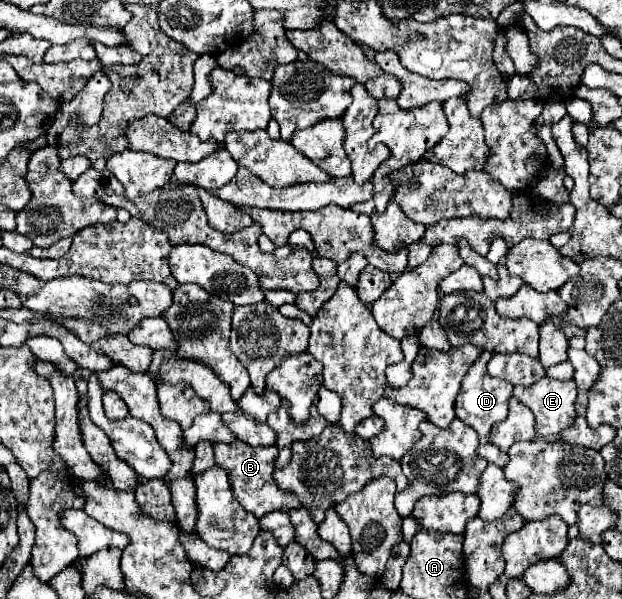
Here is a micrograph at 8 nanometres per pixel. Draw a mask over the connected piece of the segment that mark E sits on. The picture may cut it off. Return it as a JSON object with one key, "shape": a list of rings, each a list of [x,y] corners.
{"shape":[[[541,378],[529,388],[517,386],[513,396],[535,414],[539,436],[559,436],[575,422],[577,386],[573,380]]]}

